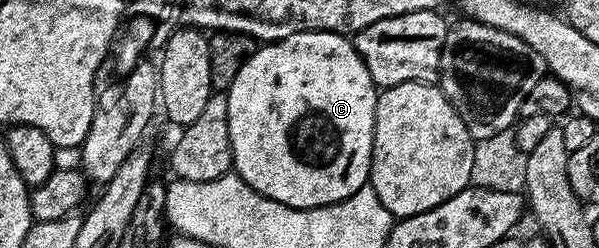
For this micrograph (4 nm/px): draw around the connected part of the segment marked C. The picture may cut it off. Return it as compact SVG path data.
M301 32L259 47L226 92L233 171L260 194L293 208L335 204L367 187L379 89L341 32Z

